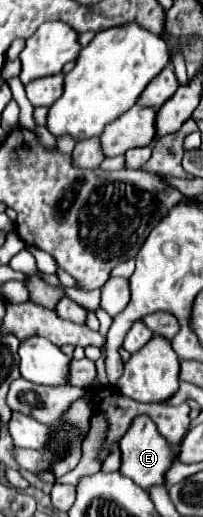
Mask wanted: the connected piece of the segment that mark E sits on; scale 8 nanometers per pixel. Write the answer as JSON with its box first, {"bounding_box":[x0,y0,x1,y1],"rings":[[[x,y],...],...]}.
{"bounding_box":[120,415,176,491],"rings":[[[140,415],[140,417],[134,419],[132,427],[128,429],[128,433],[120,441],[120,453],[122,453],[120,473],[124,477],[130,477],[144,491],[148,491],[156,485],[166,485],[166,471],[176,461],[174,451],[168,447],[168,441],[158,433],[156,425],[146,415]]]}

